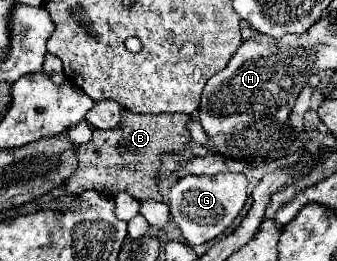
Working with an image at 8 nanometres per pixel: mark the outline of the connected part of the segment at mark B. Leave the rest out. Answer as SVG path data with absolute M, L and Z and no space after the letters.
M125 110L117 128L113 130L93 130L93 136L87 144L75 146L77 152L77 170L63 182L69 194L79 194L83 190L97 190L107 198L115 198L119 192L129 192L139 202L145 200L163 200L159 182L161 182L161 156L165 154L181 154L191 142L191 132L187 124L191 122L189 114L135 114Z

